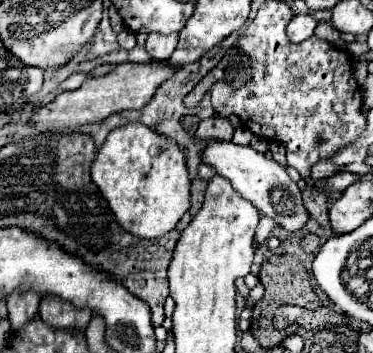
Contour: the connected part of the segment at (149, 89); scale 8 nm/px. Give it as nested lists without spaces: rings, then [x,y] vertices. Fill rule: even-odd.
[[[120,63],[112,73],[88,79],[82,83],[82,87],[74,91],[64,91],[56,95],[54,101],[34,107],[30,113],[30,127],[38,133],[44,131],[62,131],[62,129],[76,129],[86,123],[102,121],[112,113],[126,111],[126,109],[142,109],[154,95],[156,87],[166,81],[176,69],[170,65],[160,63],[146,63],[146,65],[134,65],[134,63]]]

